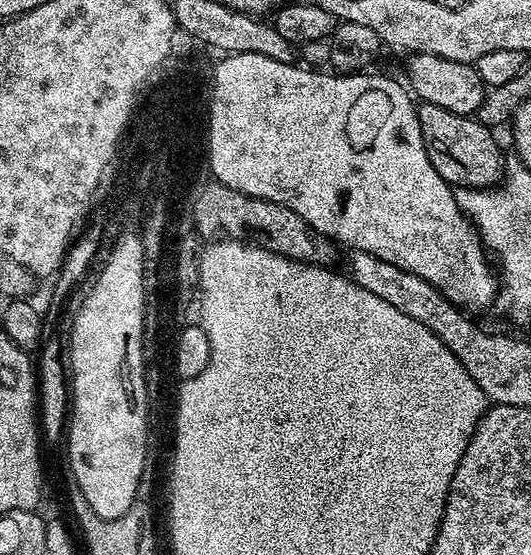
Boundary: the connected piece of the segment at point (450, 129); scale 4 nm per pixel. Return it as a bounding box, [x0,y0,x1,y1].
[416,104,506,189]

